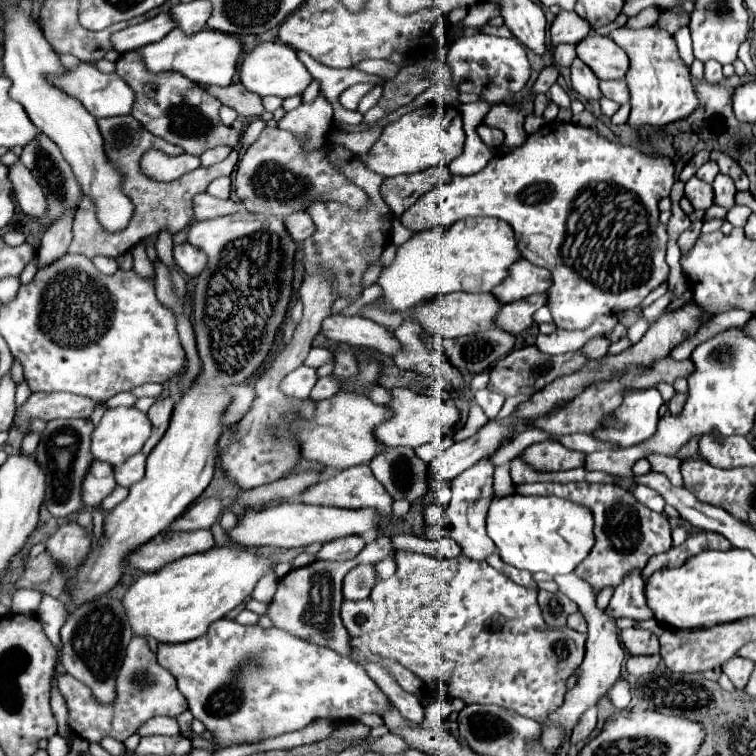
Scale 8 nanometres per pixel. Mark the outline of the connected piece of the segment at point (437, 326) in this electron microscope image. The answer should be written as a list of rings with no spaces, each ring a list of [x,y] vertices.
[[[454,292],[450,296],[442,296],[442,300],[434,300],[434,304],[426,304],[426,308],[418,308],[418,312],[412,312],[412,316],[432,336],[440,334],[444,338],[458,338],[458,336],[474,334],[474,332],[478,332],[478,328],[482,328],[482,330],[494,328],[494,320],[496,320],[500,308],[502,308],[502,304],[488,292],[480,292],[480,294]]]

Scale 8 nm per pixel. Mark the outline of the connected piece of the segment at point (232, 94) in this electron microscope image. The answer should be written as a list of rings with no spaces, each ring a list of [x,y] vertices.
[[[232,84],[230,88],[218,88],[218,86],[206,86],[206,92],[218,98],[224,106],[234,108],[240,116],[246,118],[258,118],[264,112],[262,98],[250,90],[246,90],[242,84]]]

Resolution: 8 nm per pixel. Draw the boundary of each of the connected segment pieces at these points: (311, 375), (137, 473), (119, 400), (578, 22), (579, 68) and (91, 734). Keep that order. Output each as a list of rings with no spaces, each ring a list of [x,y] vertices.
[[[300,366],[300,368],[296,368],[294,372],[290,372],[290,374],[286,374],[286,376],[282,378],[280,390],[282,390],[284,394],[288,394],[288,396],[294,396],[294,398],[304,400],[304,398],[308,398],[310,390],[314,388],[316,380],[318,380],[318,378],[316,378],[316,370],[314,370],[314,368]]]
[[[142,452],[130,456],[124,464],[114,466],[114,478],[120,486],[130,488],[132,484],[140,482],[144,478],[144,466],[146,466],[146,456]]]
[[[122,392],[122,394],[116,394],[112,396],[110,400],[106,400],[106,408],[116,408],[116,406],[134,406],[136,402],[136,396],[130,394],[130,392]]]
[[[562,10],[552,22],[550,42],[552,42],[552,46],[556,46],[556,44],[576,44],[584,36],[588,36],[588,32],[590,32],[590,24],[586,24],[586,20],[582,20],[576,12]]]
[[[574,58],[574,64],[572,64],[572,88],[578,94],[582,94],[584,98],[590,98],[590,100],[600,100],[602,98],[602,94],[598,92],[598,78],[578,58]]]
[[[132,638],[128,644],[124,664],[116,680],[118,700],[114,704],[98,704],[90,696],[90,690],[82,682],[74,680],[72,676],[60,674],[56,682],[70,710],[68,722],[70,722],[72,732],[88,742],[100,742],[106,736],[124,742],[128,736],[136,734],[136,730],[146,720],[154,716],[178,716],[186,710],[186,698],[178,692],[174,676],[158,664],[156,654],[148,648],[148,642],[144,638]]]

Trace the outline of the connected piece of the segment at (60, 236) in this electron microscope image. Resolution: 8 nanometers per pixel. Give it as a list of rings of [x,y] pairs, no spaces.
[[[74,214],[64,216],[52,228],[48,228],[42,236],[42,244],[38,248],[38,268],[50,266],[52,262],[60,260],[72,242],[72,220]]]

